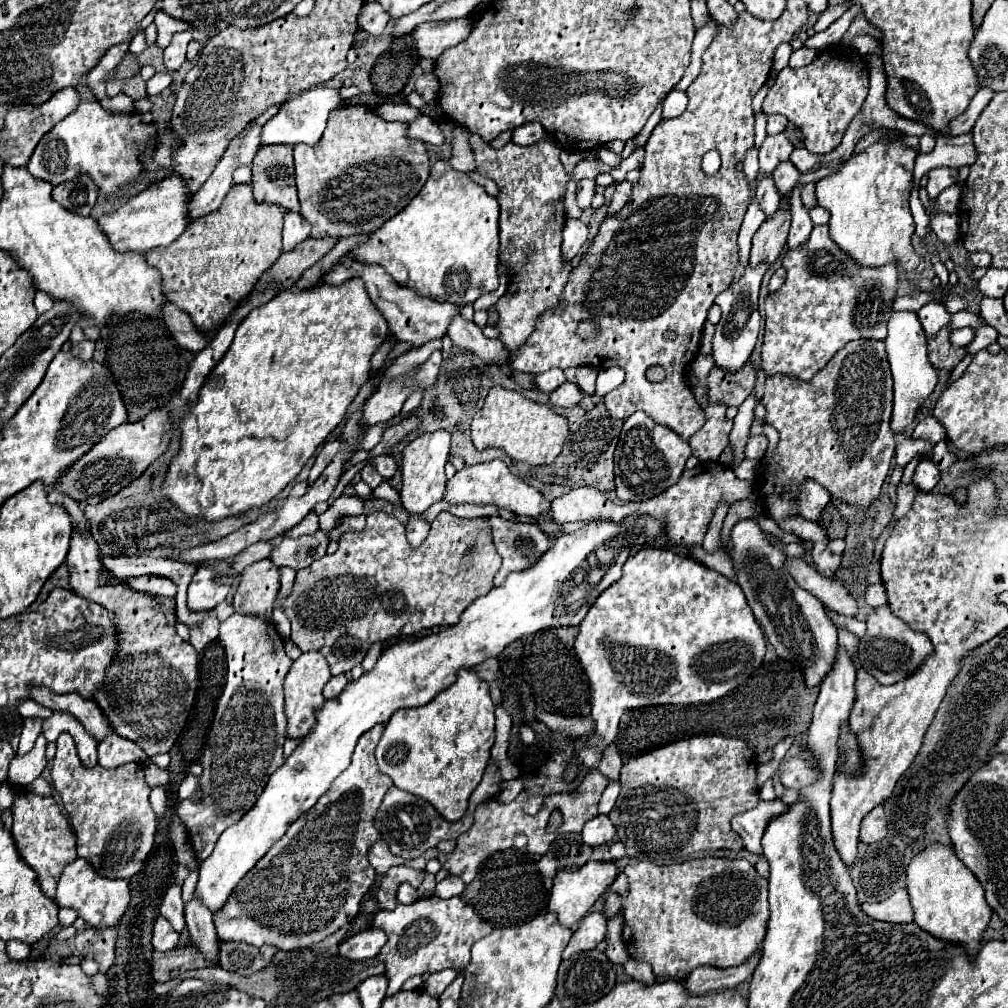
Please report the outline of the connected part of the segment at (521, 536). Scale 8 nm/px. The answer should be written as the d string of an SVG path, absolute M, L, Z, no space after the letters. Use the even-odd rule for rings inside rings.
M489 517L487 525L491 525L495 549L503 557L503 565L495 575L497 587L507 579L509 573L529 569L551 547L551 539L535 523Z

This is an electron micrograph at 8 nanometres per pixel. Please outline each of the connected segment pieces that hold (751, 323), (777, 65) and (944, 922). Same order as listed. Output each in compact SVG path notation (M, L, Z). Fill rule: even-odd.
M767 263L747 265L743 275L739 277L739 281L729 285L719 297L716 297L715 304L721 307L723 315L721 315L721 321L717 323L715 335L713 335L713 359L719 367L723 367L727 371L741 369L743 363L749 361L751 351L755 347L759 325L761 325L761 317L757 311L757 297L759 297L759 285L761 285L765 271L767 271Z
M783 43L783 49L781 51L775 51L775 63L773 63L773 69L775 71L781 71L783 67L787 67L787 61L789 61L789 55L791 55L791 45L789 43Z
M927 845L907 867L907 893L915 911L915 923L933 937L967 945L969 951L979 947L979 939L991 917L991 907L985 901L985 891L975 875L959 861L951 845Z

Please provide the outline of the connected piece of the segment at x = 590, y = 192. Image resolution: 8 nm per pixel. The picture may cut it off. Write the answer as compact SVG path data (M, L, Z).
M581 179L577 183L577 205L581 211L591 207L593 195L595 195L595 181L593 179Z

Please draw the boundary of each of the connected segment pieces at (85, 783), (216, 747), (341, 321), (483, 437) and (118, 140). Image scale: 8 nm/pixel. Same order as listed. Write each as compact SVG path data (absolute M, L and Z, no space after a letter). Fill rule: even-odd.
M61 733L57 739L55 759L51 761L51 779L69 813L77 837L77 855L85 859L101 877L133 877L147 859L157 831L149 803L151 787L145 783L143 765L127 763L115 769L95 765L85 769L77 757L75 745L71 743L71 735Z
M233 613L227 621L221 623L219 629L219 641L225 649L225 661L227 661L227 673L225 683L221 685L221 695L215 705L213 725L207 735L207 747L203 749L201 765L203 773L197 777L201 799L185 799L179 801L177 813L181 817L181 823L185 825L189 833L189 843L193 847L193 853L197 861L205 861L211 855L211 849L215 847L215 841L219 839L221 831L231 827L255 801L259 799L259 793L263 793L269 775L275 773L283 763L283 743L287 739L287 719L283 713L283 679L291 667L291 659L283 651L283 639L277 635L277 629L273 623L259 621L257 617Z
M359 277L347 281L347 283L339 285L339 287L323 283L323 285L317 285L317 287L309 289L309 291L283 291L277 297L273 297L269 303L253 309L239 323L231 347L227 349L223 359L207 375L205 383L199 389L197 399L187 403L187 411L179 421L179 429L183 433L181 447L179 447L177 455L171 459L171 463L169 463L167 471L165 471L165 479L163 479L163 485L161 485L161 495L167 497L187 517L197 517L199 515L199 517L205 517L209 521L221 521L221 519L225 519L229 515L243 513L243 511L247 511L251 507L261 507L261 505L269 503L273 497L279 495L279 491L283 487L287 487L299 475L301 467L315 453L317 445L339 425L339 421L343 419L349 403L357 395L359 387L369 379L369 359L377 351L381 341L387 337L387 333L389 333L387 321L379 313L379 309L375 309L373 301L369 299L369 295L365 291L365 285L363 285L363 281Z
M493 387L489 391L483 409L477 411L471 421L471 439L477 449L497 447L505 451L513 461L523 461L529 465L553 463L563 449L567 433L569 433L567 417L557 415L547 405L539 405L503 387Z
M83 99L79 109L59 121L49 133L43 135L35 147L27 169L31 175L49 181L51 185L69 181L79 173L89 173L99 191L111 195L117 187L133 183L139 177L139 153L135 145L145 145L155 133L155 125L141 123L139 113L109 113L101 109L97 99Z

